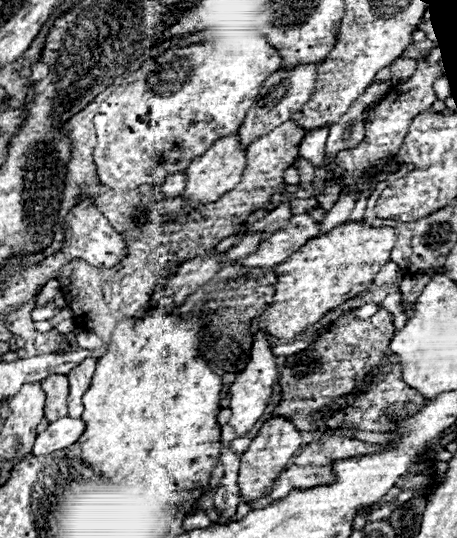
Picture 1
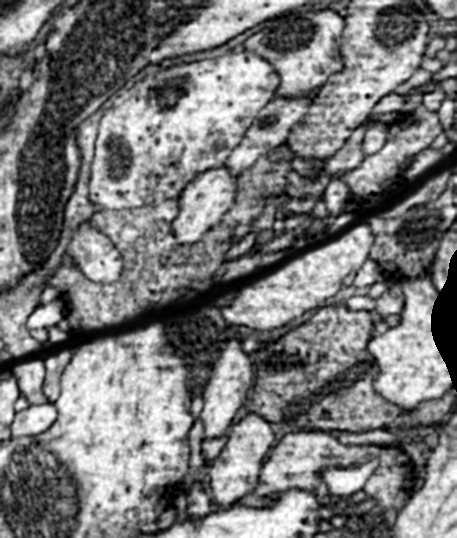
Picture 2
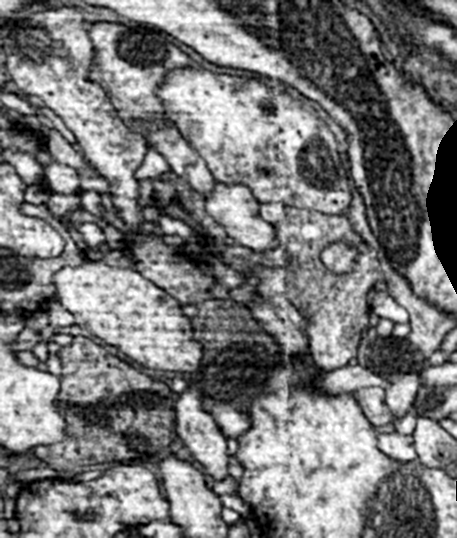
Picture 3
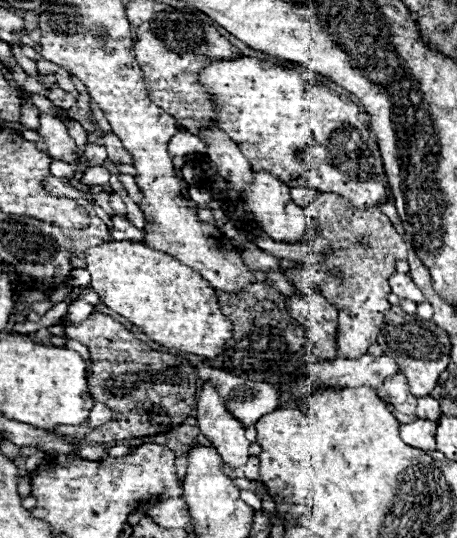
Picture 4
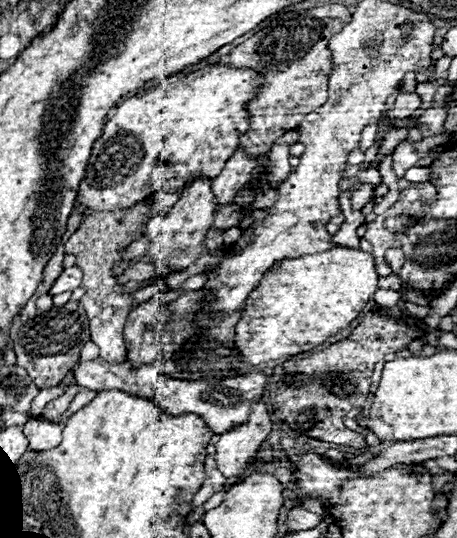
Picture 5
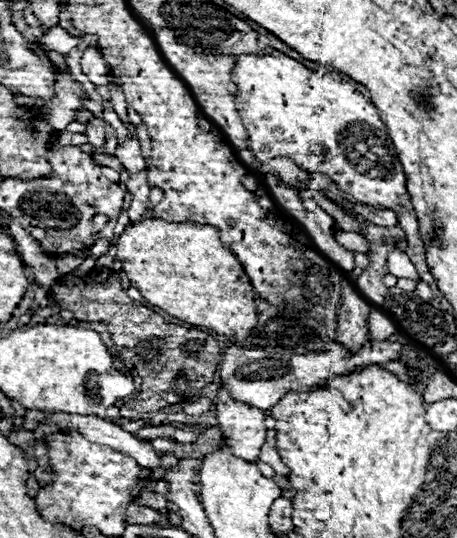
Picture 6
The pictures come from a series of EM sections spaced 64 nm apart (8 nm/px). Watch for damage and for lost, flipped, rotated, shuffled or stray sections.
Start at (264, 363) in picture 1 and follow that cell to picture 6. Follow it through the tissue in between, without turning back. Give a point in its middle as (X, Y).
(242, 428)

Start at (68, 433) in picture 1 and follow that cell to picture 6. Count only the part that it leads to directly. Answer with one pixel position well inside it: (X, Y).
(443, 416)

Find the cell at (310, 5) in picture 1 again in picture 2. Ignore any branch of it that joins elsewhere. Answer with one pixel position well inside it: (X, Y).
(304, 51)

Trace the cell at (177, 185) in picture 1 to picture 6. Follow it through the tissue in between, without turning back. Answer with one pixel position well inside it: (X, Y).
(345, 223)

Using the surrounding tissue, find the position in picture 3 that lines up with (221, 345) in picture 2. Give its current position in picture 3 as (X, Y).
(202, 384)

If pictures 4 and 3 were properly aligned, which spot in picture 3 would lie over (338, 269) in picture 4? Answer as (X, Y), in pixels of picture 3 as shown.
(312, 285)

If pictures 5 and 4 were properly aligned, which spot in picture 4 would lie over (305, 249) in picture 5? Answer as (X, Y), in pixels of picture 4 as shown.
(163, 245)

